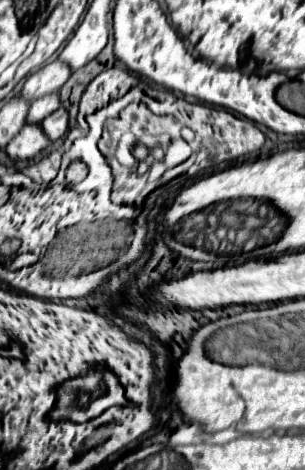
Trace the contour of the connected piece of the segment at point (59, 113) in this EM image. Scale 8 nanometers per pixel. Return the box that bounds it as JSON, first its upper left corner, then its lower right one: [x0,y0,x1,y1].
[40,108,68,142]

